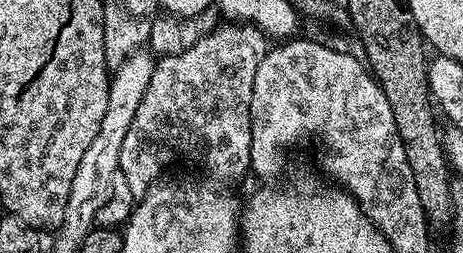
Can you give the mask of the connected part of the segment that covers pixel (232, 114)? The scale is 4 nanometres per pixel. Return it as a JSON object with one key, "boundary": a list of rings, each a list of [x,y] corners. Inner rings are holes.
{"boundary":[[[254,24],[224,25],[208,36],[199,36],[183,53],[162,57],[156,63],[149,90],[145,90],[121,146],[119,171],[125,174],[137,202],[160,179],[163,168],[170,166],[175,152],[200,164],[211,178],[251,172],[253,74],[267,53],[269,40]]]}

